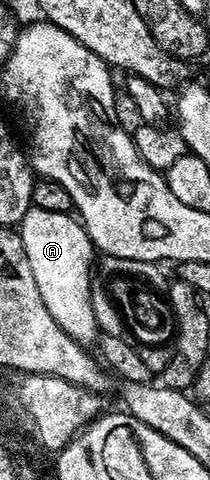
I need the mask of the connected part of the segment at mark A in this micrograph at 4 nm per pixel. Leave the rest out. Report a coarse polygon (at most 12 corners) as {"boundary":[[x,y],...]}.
{"boundary":[[28,209],[18,232],[38,295],[78,344],[97,340],[88,231]]}

